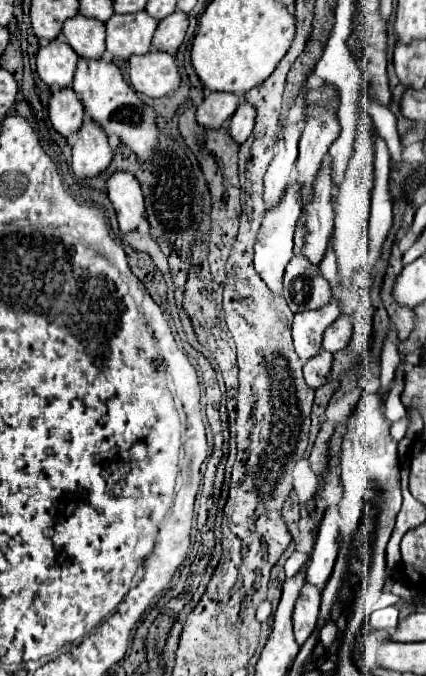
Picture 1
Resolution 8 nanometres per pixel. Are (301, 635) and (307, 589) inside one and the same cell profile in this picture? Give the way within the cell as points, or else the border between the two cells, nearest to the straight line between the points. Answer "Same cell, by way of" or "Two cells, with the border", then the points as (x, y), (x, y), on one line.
Same cell, by way of (313, 604)

